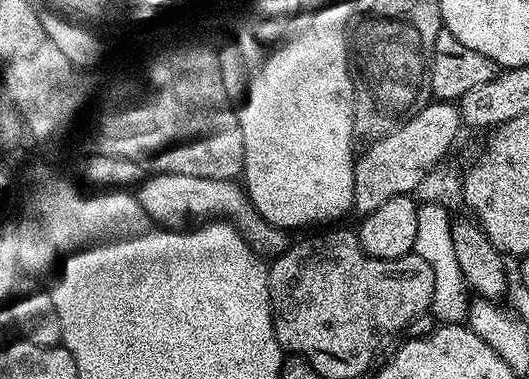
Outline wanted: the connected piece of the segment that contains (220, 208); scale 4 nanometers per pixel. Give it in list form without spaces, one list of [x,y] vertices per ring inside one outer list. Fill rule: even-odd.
[[[153,173],[136,188],[135,194],[153,222],[166,229],[189,229],[214,221],[228,221],[241,232],[256,255],[272,261],[285,254],[291,246],[286,232],[273,227],[253,208],[249,194],[240,182],[232,179],[204,179]]]

